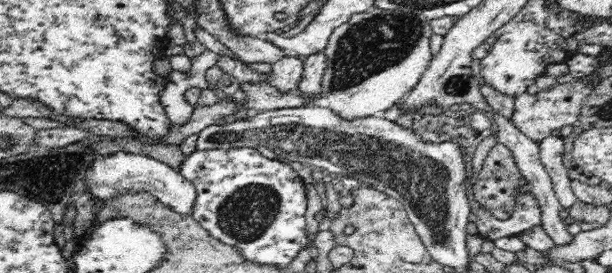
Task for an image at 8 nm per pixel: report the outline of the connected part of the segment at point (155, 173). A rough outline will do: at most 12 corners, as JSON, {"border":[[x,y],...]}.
{"border":[[152,157],[94,159],[81,184],[100,202],[147,192],[191,214],[195,186]]}

